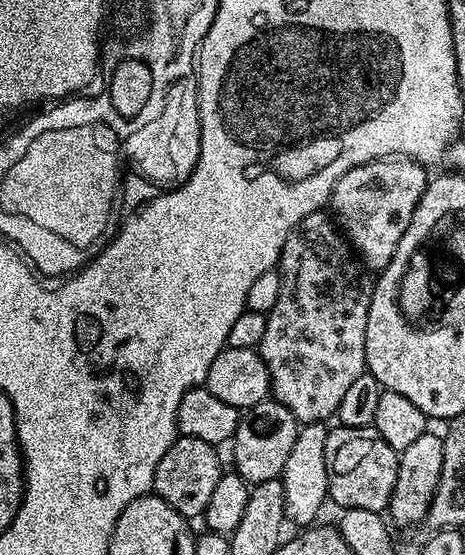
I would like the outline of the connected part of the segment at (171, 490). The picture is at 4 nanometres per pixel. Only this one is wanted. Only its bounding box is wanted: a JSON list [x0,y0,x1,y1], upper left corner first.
[152,435,222,518]

